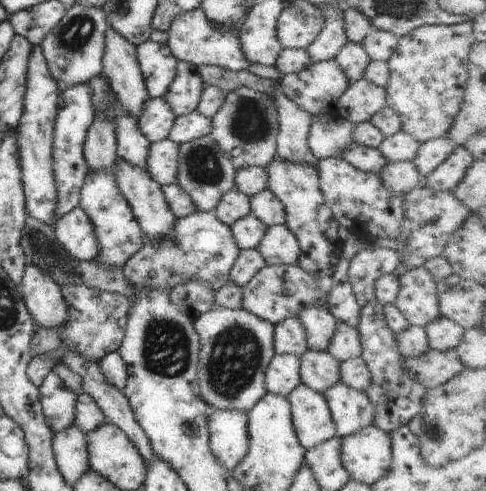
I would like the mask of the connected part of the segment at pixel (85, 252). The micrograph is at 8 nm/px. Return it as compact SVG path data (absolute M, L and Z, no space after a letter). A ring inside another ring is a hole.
M76 207L53 222L55 237L60 246L79 261L90 262L98 252L95 230L82 207Z

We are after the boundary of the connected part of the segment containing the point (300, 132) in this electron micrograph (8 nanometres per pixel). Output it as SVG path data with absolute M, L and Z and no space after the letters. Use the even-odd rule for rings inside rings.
M272 89L265 95L274 101L277 112L277 155L285 161L312 165L317 170L318 160L307 145L311 114L292 102L280 89Z

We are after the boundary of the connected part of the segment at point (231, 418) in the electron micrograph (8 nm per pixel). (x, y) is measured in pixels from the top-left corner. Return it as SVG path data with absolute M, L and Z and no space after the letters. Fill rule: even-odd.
M228 409L212 411L208 432L212 454L227 471L234 470L248 450L247 413Z

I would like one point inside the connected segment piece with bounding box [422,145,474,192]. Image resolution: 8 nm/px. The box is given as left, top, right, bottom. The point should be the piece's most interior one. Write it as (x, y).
(447, 175)

